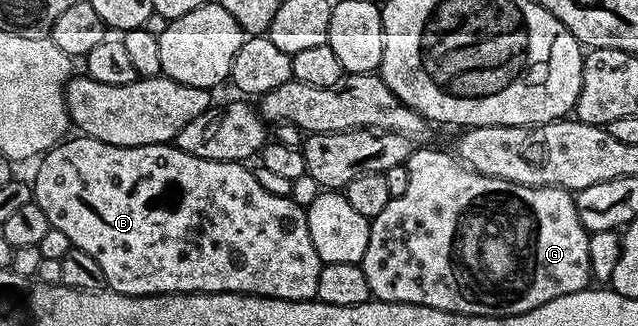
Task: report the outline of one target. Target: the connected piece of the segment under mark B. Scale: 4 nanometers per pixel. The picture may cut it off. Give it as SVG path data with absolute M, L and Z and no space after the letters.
M84 135L76 136L77 137L70 136L68 139L62 140L40 158L39 164L41 164L41 166L38 167L37 174L31 177L33 201L43 211L43 215L47 215L50 226L59 231L63 231L63 235L67 235L67 239L72 248L82 249L84 253L91 255L91 259L95 259L95 263L99 263L99 267L105 276L104 284L106 286L110 285L115 292L126 293L129 297L150 297L150 299L156 298L158 295L168 295L171 293L248 293L250 297L274 297L280 301L311 301L316 298L317 288L319 287L319 271L321 270L323 262L319 259L319 255L311 243L311 231L307 227L305 209L300 205L296 205L296 203L293 202L292 196L280 197L279 195L271 195L271 191L267 191L267 187L263 187L259 183L256 172L254 172L252 168L250 170L244 169L247 167L239 161L199 159L177 148L173 143L167 145L144 145L143 147L115 147L111 143L103 143L94 137Z

